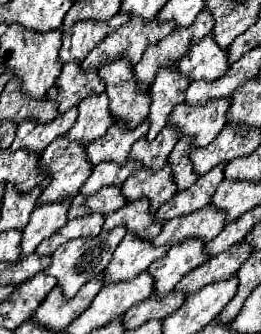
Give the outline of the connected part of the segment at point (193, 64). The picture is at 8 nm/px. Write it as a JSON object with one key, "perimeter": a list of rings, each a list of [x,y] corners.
{"perimeter":[[[211,33],[193,43],[179,61],[179,71],[191,81],[195,79],[215,81],[227,73],[227,67],[229,67],[227,49],[219,47]]]}

